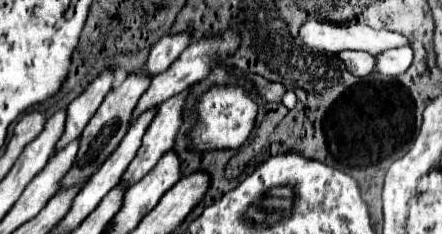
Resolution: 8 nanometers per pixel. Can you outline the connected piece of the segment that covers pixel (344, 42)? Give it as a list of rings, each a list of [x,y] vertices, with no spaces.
[[[309,20],[301,28],[301,40],[305,46],[321,52],[343,52],[343,50],[361,50],[369,54],[381,54],[389,48],[409,46],[409,40],[403,34],[391,30],[373,30],[365,24],[333,24]]]

